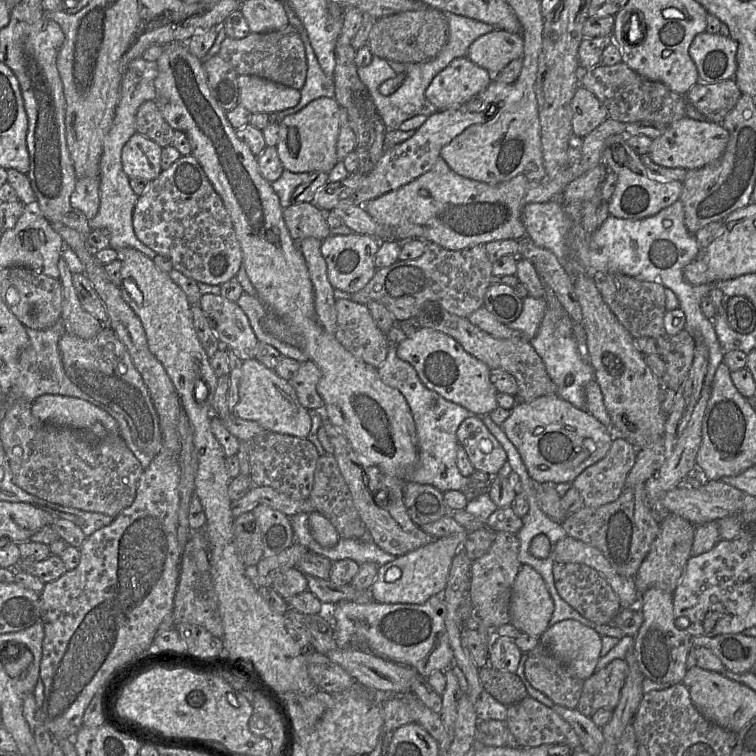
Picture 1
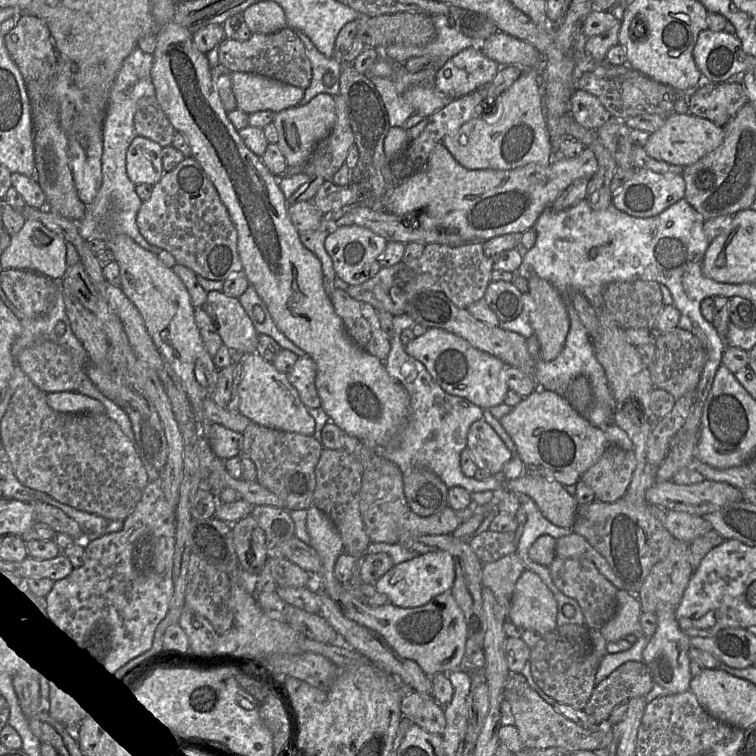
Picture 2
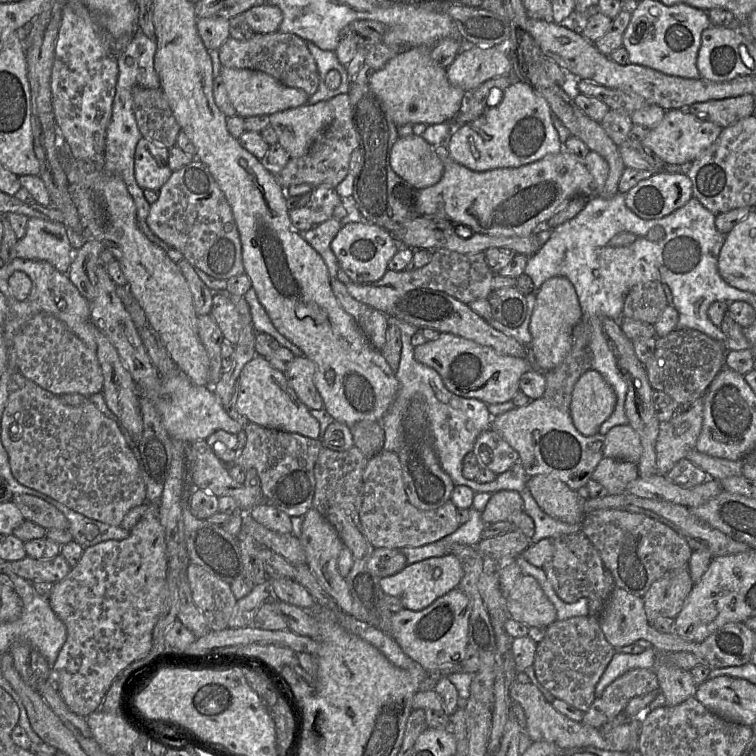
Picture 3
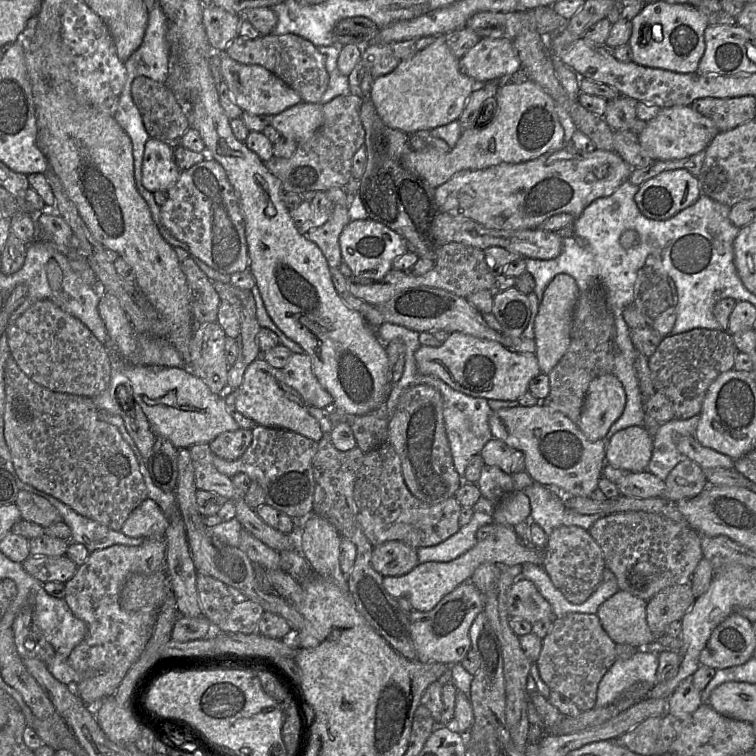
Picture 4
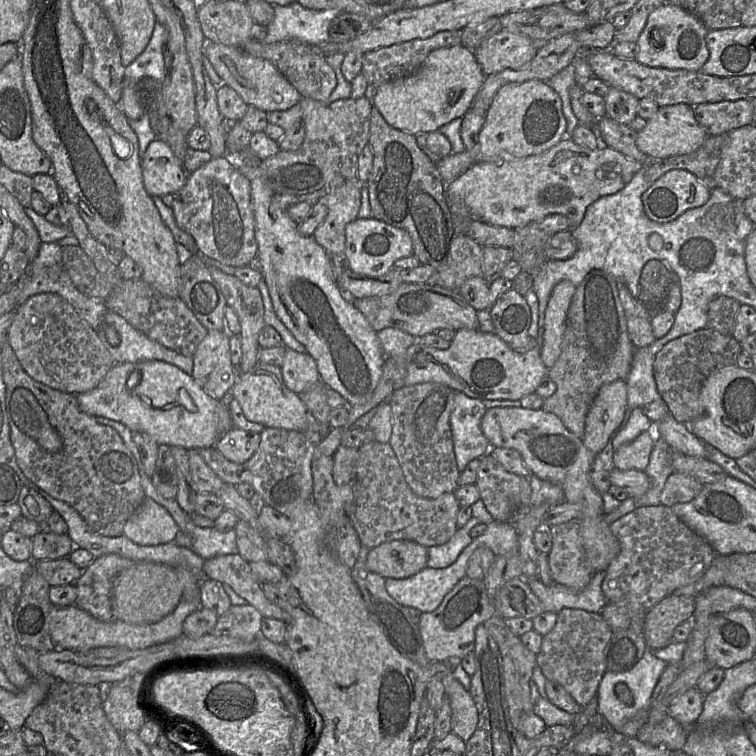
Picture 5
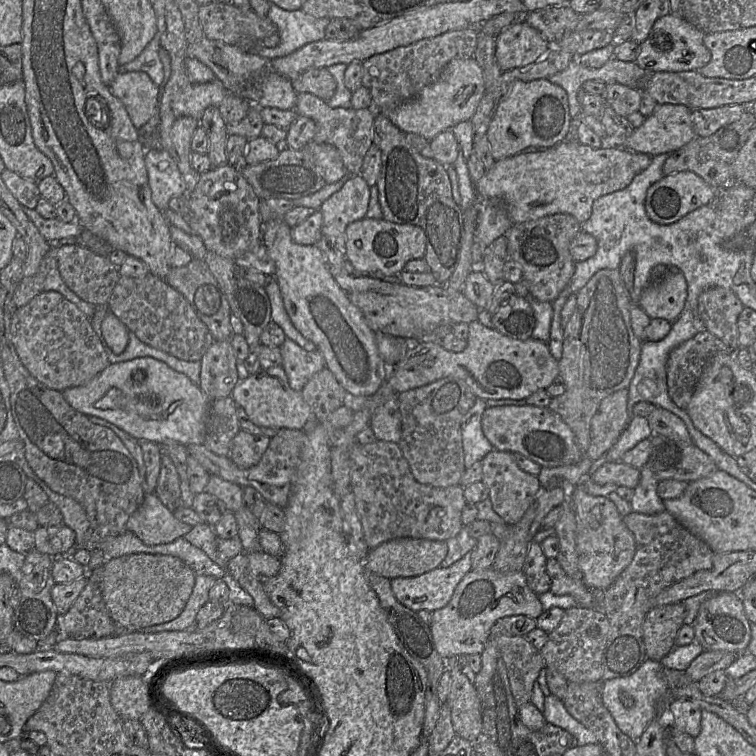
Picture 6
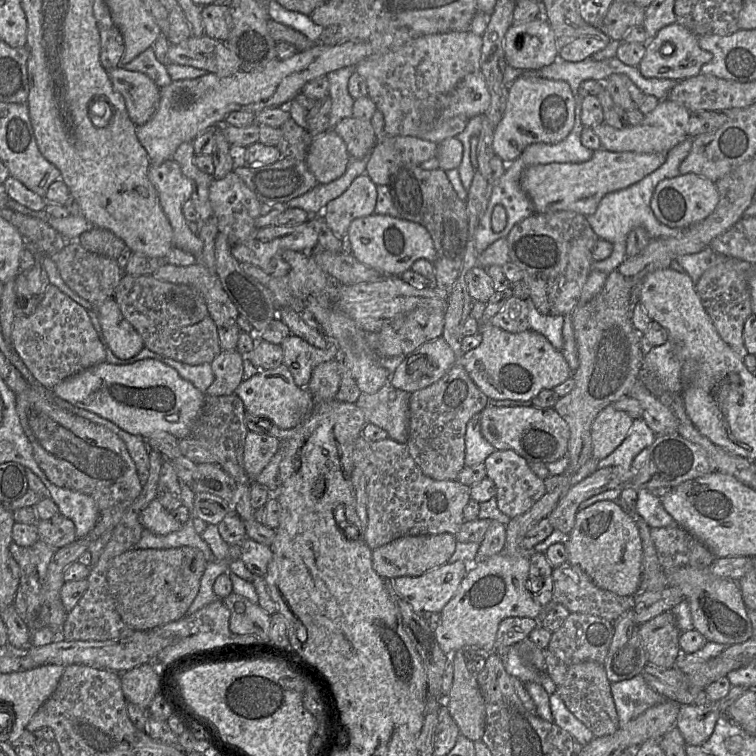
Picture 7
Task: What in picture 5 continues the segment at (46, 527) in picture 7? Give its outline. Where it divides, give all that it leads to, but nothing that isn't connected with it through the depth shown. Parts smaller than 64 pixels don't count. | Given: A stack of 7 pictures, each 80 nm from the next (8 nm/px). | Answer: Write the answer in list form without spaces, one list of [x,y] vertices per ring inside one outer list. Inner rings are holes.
[[[39,532],[32,539],[33,562],[68,557],[75,548],[68,534]]]

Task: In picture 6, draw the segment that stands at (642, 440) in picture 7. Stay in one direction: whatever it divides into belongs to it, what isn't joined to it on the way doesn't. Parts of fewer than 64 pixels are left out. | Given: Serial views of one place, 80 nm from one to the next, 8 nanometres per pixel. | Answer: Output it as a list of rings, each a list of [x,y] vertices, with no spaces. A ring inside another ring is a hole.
[[[632,416],[628,425],[616,443],[605,454],[606,462],[621,462],[623,455],[640,441],[651,438],[653,431],[648,419],[642,416]]]

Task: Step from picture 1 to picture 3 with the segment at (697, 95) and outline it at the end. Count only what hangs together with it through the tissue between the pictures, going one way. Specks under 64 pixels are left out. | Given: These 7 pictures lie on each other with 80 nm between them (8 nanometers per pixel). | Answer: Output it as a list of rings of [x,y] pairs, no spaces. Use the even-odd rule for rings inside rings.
[[[753,95],[696,102],[687,110],[699,119],[707,120],[722,128],[731,126],[738,121],[754,115],[755,98]]]

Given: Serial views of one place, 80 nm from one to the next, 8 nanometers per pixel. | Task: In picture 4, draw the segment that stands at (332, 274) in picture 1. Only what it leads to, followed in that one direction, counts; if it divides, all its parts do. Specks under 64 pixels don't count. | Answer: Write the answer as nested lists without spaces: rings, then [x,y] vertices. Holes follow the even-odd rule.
[[[368,218],[347,224],[340,234],[339,245],[342,260],[348,265],[352,275],[372,281],[381,280],[393,268],[394,259],[408,251],[404,239],[398,233]]]

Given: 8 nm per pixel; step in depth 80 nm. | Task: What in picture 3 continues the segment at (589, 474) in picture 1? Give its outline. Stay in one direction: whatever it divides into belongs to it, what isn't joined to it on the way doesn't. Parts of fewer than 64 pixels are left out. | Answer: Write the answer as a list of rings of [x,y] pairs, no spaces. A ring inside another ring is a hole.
[[[603,457],[592,472],[590,479],[599,482],[608,495],[626,491],[627,485],[639,477],[635,463]]]

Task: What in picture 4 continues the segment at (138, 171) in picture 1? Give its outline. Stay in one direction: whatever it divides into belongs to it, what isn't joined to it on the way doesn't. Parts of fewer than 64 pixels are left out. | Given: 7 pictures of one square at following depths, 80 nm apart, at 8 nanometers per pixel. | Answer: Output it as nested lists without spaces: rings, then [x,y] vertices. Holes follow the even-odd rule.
[[[149,138],[145,143],[141,166],[141,183],[150,192],[167,191],[173,187],[181,170],[174,158],[174,148]]]

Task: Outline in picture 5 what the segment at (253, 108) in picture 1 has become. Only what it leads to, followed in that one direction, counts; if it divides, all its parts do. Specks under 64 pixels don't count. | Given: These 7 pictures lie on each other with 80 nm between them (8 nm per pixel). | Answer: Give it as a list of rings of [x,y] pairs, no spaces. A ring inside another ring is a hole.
[[[206,41],[204,56],[211,62],[222,84],[231,87],[248,106],[254,106],[264,112],[284,111],[293,107],[302,98],[270,61],[250,56],[239,47]]]

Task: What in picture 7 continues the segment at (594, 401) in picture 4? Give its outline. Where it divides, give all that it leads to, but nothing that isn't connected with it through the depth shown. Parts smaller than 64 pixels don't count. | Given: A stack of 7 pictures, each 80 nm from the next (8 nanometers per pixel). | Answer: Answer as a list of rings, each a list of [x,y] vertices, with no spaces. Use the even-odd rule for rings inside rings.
[[[607,405],[592,424],[592,457],[600,461],[611,454],[627,437],[634,419]]]

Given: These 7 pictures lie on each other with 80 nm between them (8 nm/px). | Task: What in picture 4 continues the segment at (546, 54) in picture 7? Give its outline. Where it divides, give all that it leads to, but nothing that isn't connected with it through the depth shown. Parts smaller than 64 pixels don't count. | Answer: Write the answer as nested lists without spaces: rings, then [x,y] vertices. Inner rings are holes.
[[[481,39],[461,59],[459,68],[477,84],[511,79],[521,70],[517,51],[509,39]]]

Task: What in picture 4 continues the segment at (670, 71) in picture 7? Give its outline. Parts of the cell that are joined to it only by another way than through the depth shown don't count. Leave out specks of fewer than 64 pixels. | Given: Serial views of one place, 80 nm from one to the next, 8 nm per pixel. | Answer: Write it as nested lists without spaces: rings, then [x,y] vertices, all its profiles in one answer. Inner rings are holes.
[[[664,1],[651,2],[645,4],[631,22],[632,33],[628,46],[632,50],[634,63],[676,73],[698,72],[705,51],[704,33],[709,23],[696,7]]]

